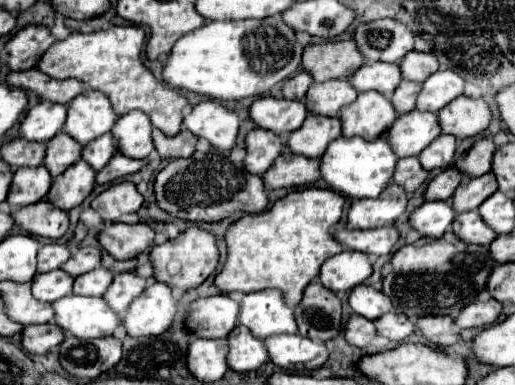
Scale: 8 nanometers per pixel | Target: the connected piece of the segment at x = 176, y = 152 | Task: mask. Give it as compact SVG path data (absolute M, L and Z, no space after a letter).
M156 128L152 130L154 146L160 154L160 158L188 158L194 152L196 136L190 130L180 130L176 136L164 136Z

